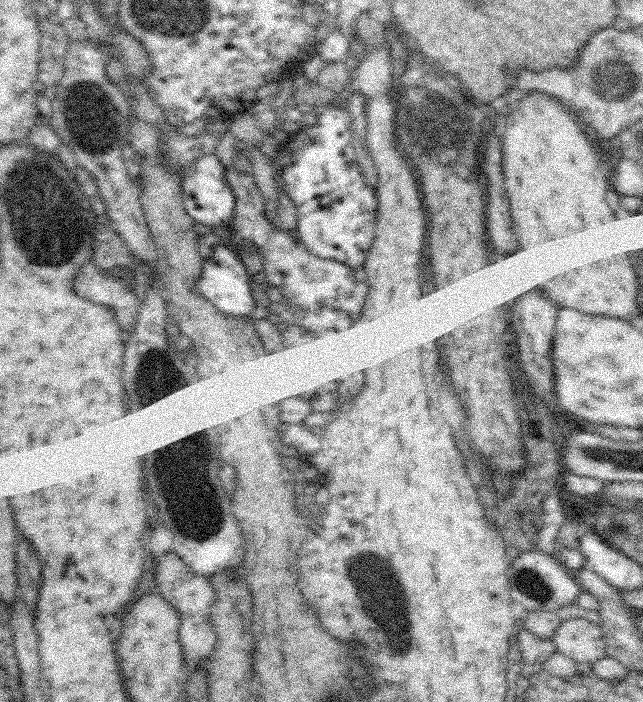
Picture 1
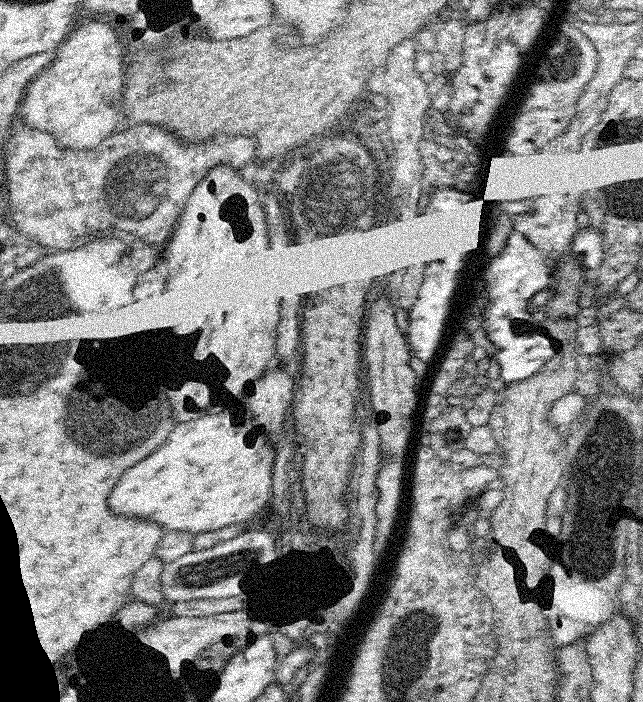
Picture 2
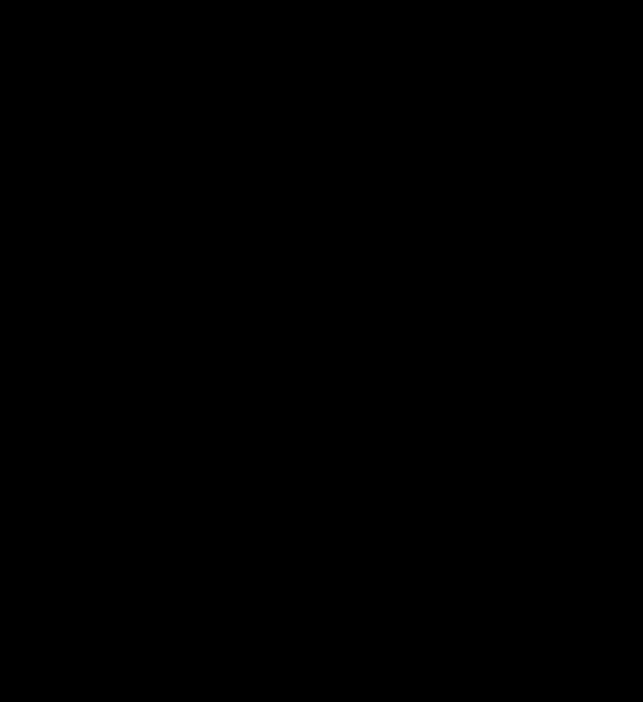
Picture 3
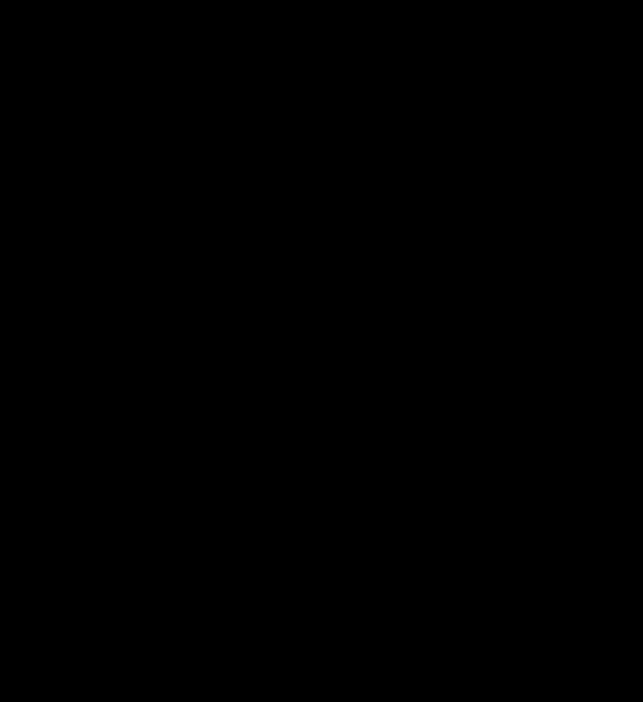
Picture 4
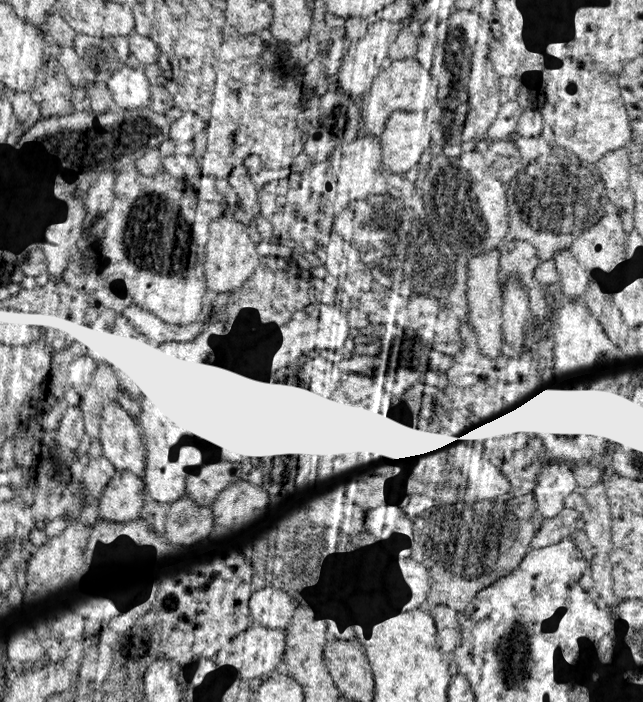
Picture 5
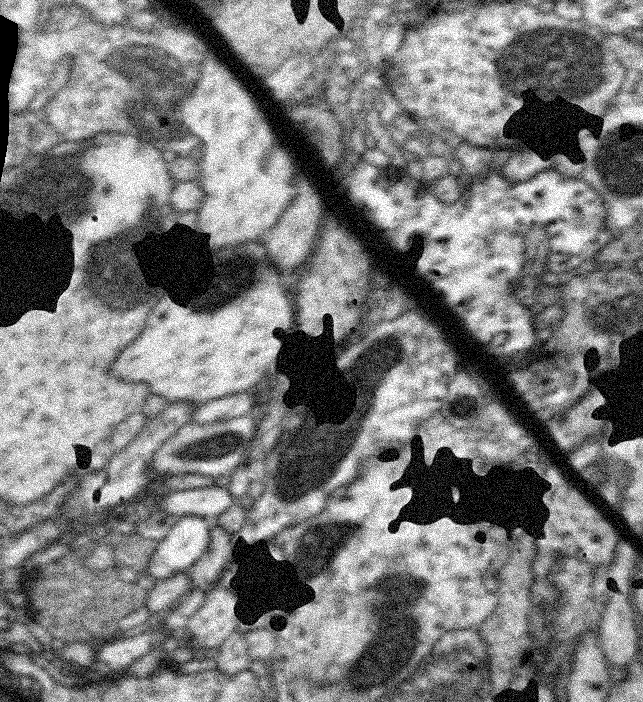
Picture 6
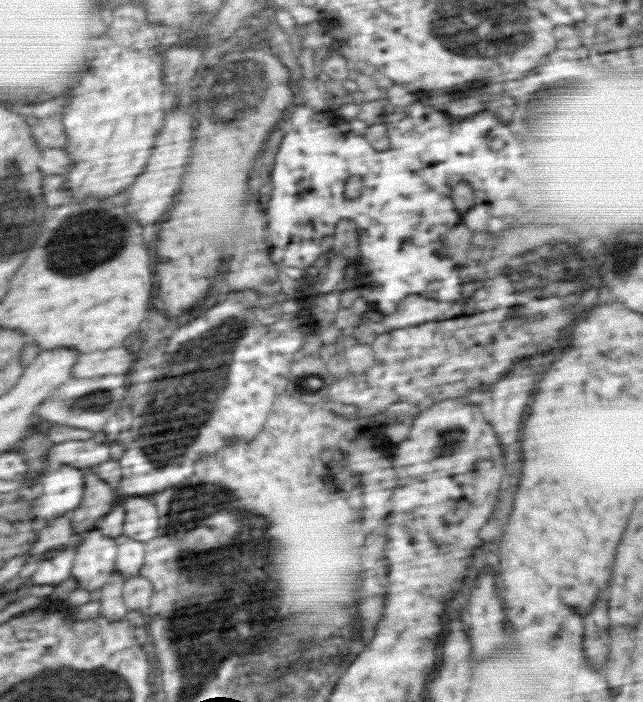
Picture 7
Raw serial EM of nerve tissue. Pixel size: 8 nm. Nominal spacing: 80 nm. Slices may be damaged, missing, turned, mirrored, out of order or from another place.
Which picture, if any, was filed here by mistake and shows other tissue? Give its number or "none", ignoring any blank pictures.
5

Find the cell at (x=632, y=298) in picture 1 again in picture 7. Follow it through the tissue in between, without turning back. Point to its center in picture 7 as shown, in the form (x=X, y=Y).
(x=113, y=116)

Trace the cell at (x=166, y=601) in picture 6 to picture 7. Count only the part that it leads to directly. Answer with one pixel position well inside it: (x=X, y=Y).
(x=58, y=533)

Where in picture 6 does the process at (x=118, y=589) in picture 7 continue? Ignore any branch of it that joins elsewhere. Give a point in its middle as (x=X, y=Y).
(x=232, y=658)

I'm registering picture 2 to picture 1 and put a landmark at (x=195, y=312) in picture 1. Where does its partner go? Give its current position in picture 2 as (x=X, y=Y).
(x=554, y=372)

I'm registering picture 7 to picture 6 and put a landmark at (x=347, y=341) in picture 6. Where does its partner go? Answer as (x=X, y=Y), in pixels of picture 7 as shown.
(x=199, y=313)

